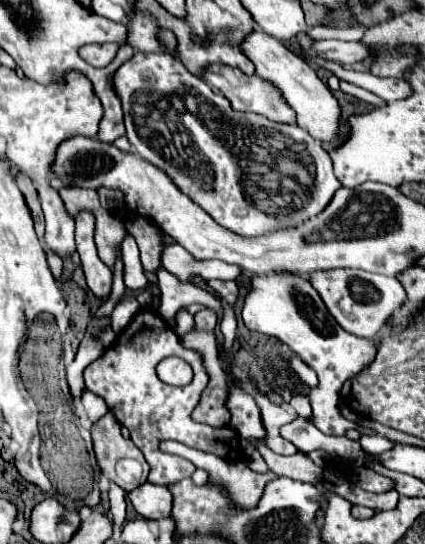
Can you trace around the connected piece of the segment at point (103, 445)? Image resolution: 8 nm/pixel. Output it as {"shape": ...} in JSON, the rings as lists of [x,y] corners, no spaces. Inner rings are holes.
{"shape":[[[111,411],[103,415],[97,423],[93,423],[91,437],[93,437],[93,449],[95,449],[101,475],[105,475],[109,481],[117,483],[125,491],[131,491],[147,481],[147,475],[149,475],[147,461],[143,459],[143,455],[139,455],[139,449],[121,435],[121,425],[117,423],[115,415],[111,415]],[[123,459],[135,461],[141,467],[137,479],[123,481],[123,475],[119,471],[119,461]]]}

